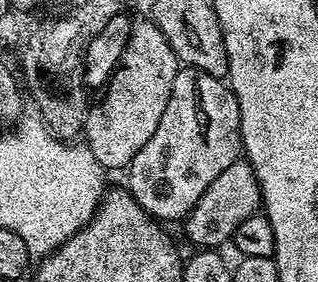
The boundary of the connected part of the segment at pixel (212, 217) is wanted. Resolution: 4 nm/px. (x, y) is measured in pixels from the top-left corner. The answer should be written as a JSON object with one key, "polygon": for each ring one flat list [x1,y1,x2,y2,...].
{"polygon":[[238,160,225,169,220,176,211,180,211,188,199,196,199,204,183,220,185,234,197,248,221,248,232,239,235,228,247,220,247,216,258,213,261,205,261,183,253,174,253,166,248,160]]}

